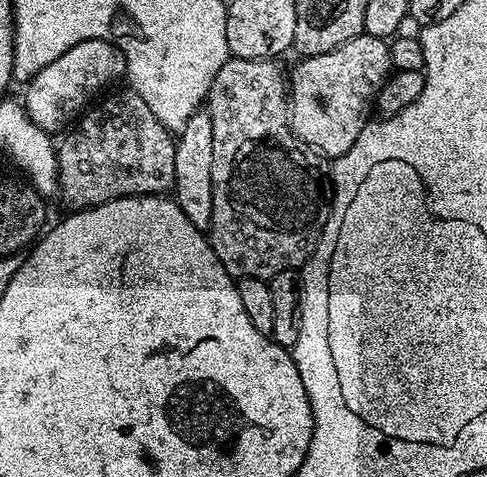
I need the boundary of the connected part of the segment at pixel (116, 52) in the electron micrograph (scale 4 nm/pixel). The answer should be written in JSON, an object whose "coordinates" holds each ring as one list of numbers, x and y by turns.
{"coordinates":[[100,39,83,40,27,82,22,103,31,121,54,135,66,126,69,128,104,89,125,75,125,53,116,44]]}

